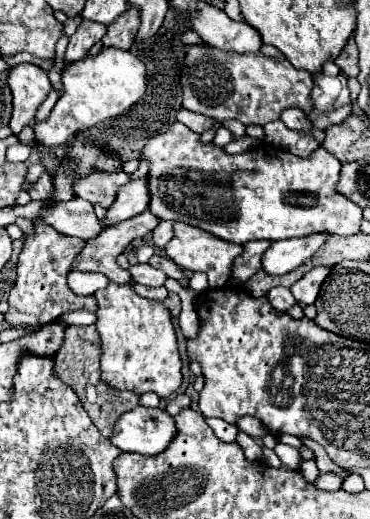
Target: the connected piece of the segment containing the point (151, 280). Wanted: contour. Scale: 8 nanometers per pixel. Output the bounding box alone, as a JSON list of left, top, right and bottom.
[128,264,166,286]

